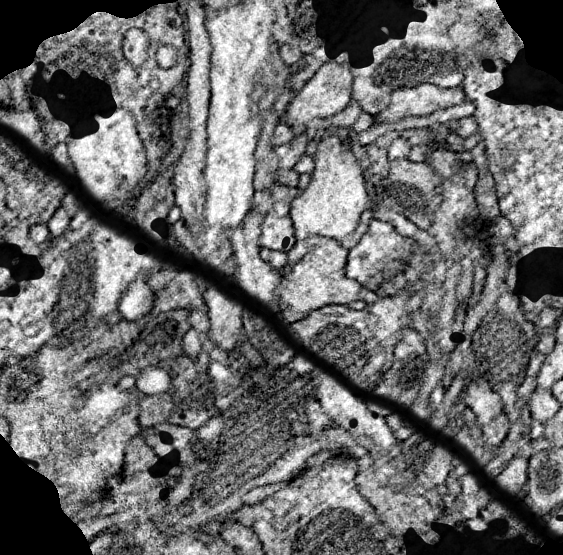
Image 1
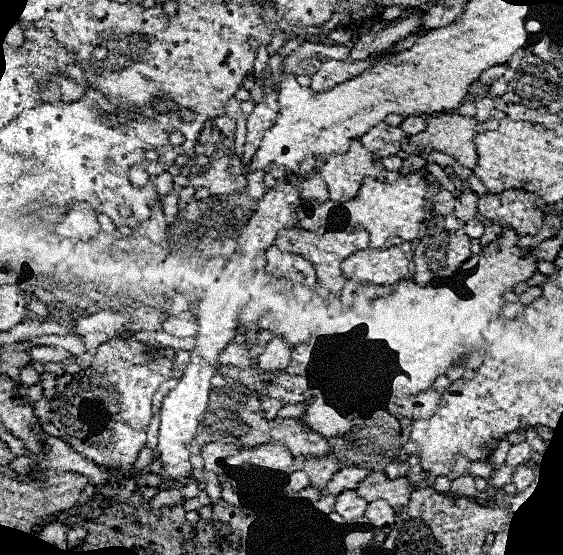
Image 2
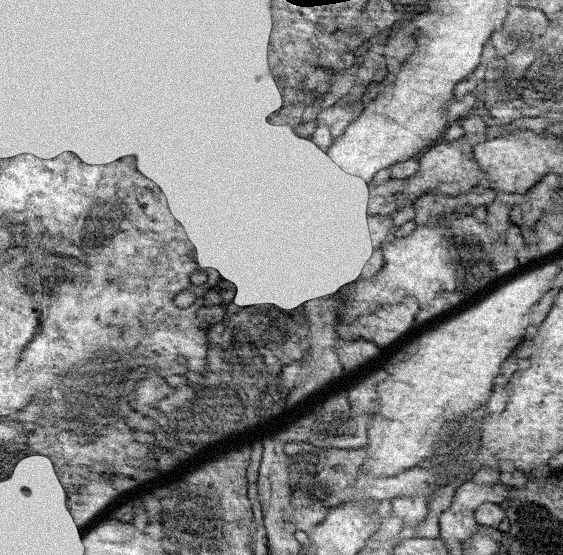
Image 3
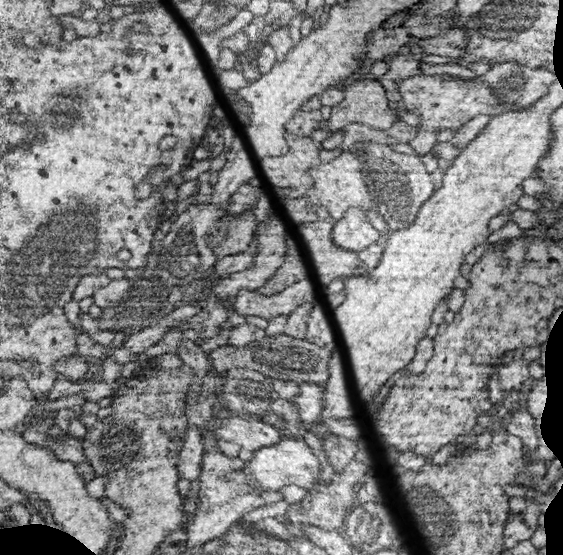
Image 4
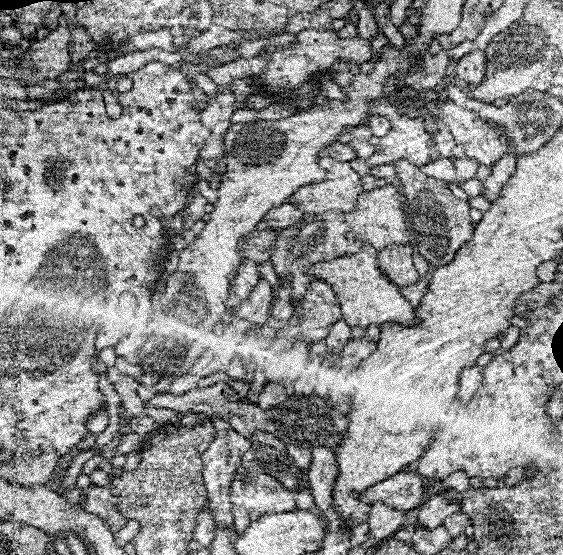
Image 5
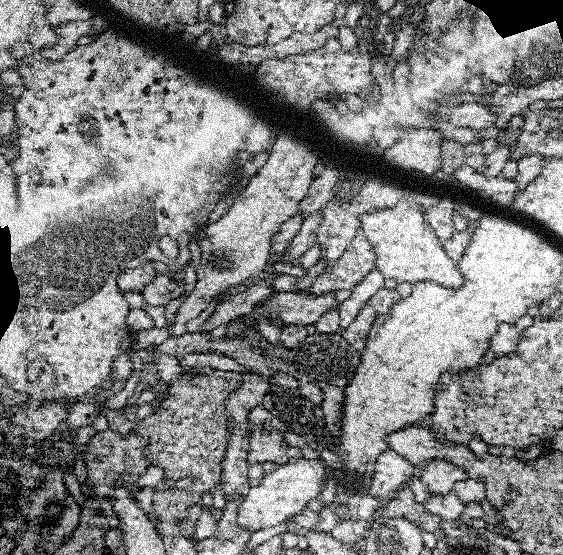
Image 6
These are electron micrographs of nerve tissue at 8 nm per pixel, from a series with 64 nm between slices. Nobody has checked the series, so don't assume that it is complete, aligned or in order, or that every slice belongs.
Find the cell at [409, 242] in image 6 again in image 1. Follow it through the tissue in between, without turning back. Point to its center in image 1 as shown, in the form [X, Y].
[315, 281]

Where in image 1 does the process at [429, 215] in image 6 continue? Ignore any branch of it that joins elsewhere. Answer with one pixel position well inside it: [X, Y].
[372, 261]

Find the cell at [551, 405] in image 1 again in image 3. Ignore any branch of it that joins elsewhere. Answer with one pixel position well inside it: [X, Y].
[459, 526]

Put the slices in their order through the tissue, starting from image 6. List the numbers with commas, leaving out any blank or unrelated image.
6, 5, 4, 3, 2, 1

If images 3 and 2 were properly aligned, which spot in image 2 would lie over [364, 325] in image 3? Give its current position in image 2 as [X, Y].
[307, 241]

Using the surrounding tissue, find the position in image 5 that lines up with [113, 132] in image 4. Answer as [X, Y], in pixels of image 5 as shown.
[103, 183]

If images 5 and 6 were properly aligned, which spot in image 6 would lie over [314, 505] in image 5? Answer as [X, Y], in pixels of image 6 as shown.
[328, 449]

